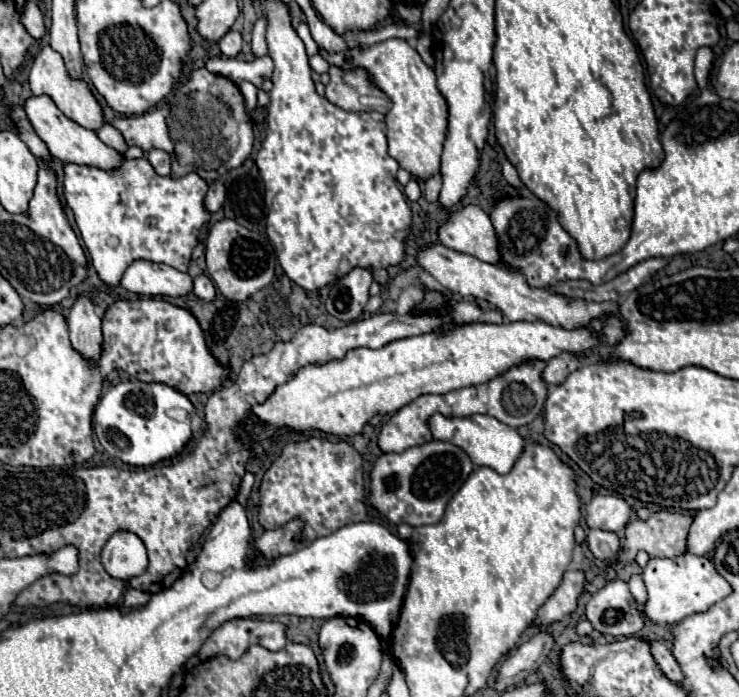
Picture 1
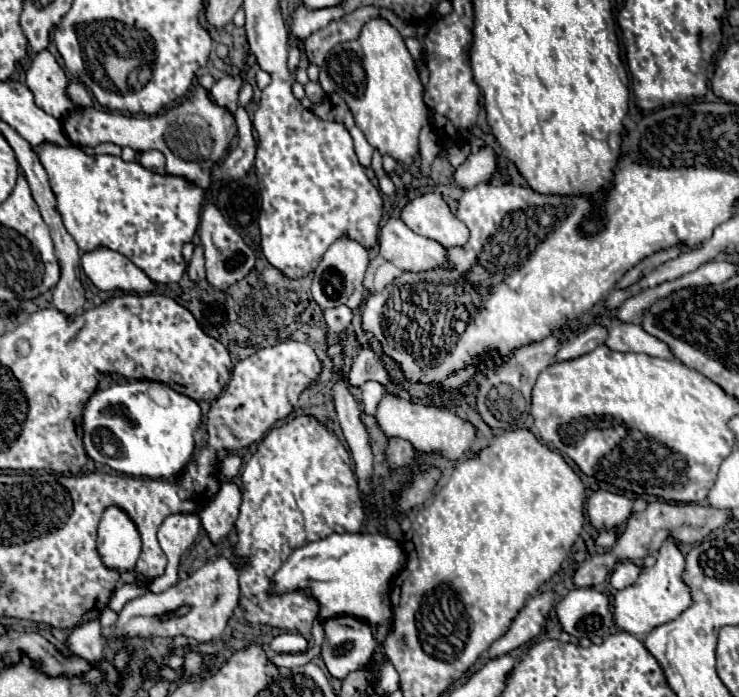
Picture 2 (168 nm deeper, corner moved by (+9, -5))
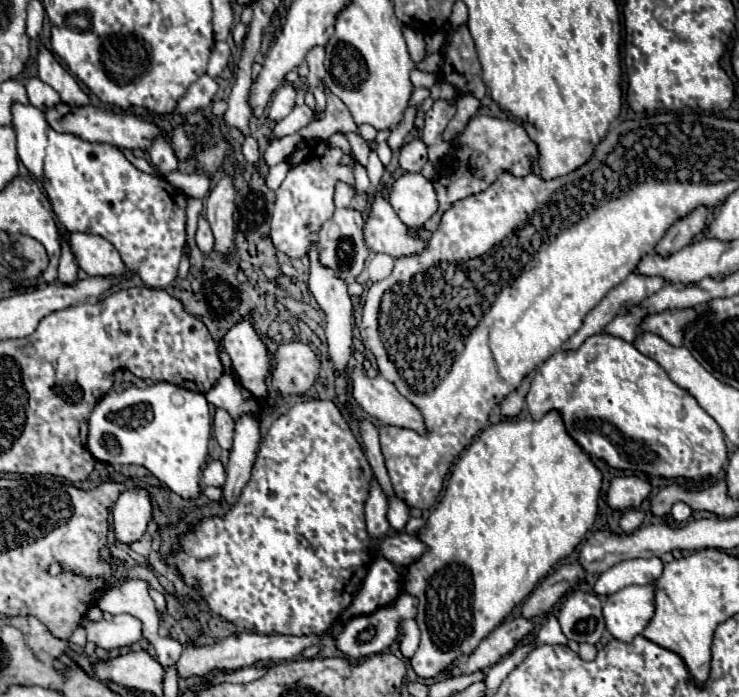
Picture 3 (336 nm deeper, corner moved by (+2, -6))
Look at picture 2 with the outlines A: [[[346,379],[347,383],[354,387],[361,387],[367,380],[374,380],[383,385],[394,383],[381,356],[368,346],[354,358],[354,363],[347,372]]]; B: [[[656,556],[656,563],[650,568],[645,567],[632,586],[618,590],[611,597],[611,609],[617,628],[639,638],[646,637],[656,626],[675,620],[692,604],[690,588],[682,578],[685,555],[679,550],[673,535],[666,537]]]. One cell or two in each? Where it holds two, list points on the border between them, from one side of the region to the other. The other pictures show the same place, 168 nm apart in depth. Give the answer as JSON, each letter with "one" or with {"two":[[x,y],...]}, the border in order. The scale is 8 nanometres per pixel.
{"A":"one","B":"one"}

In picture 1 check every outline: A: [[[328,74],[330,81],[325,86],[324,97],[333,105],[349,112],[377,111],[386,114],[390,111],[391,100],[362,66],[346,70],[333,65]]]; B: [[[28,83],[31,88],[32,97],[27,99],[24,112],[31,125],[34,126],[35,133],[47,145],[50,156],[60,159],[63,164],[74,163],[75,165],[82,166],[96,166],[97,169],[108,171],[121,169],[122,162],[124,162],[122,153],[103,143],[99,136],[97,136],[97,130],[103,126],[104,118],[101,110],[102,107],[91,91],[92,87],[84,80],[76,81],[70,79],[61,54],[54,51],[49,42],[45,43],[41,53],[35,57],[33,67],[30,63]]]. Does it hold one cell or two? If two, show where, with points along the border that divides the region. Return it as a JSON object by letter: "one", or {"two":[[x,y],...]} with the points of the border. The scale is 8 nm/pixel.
{"A":"one","B":{"two":[[32,96],[46,95],[67,117],[96,132]]}}

